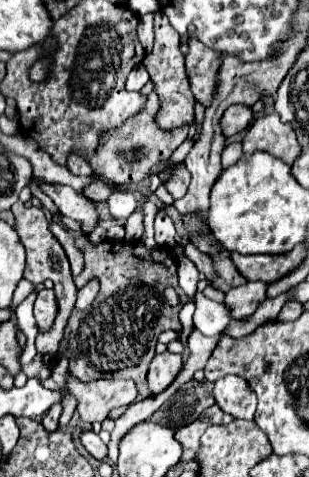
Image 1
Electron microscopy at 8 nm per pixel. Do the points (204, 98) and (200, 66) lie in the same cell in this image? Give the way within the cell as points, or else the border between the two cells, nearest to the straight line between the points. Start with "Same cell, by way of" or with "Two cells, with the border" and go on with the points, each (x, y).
Same cell, by way of (205, 95)

